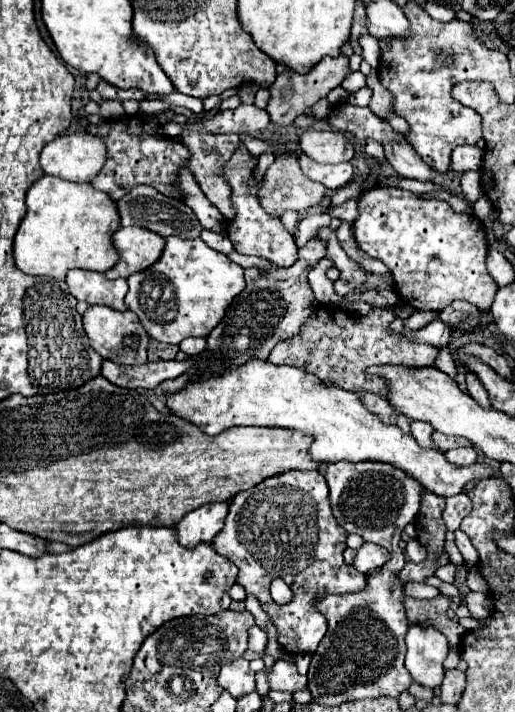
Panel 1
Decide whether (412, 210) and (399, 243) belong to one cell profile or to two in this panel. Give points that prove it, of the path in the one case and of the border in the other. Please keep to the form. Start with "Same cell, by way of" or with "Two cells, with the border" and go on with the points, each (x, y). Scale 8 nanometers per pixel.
Same cell, by way of (411, 231)

